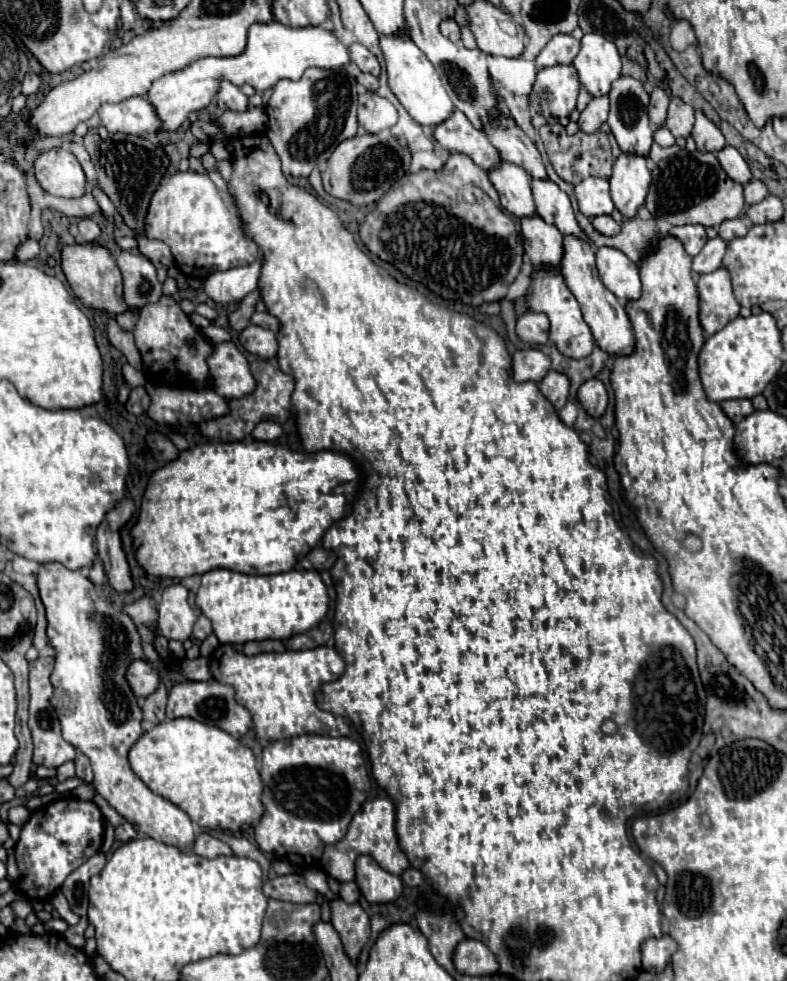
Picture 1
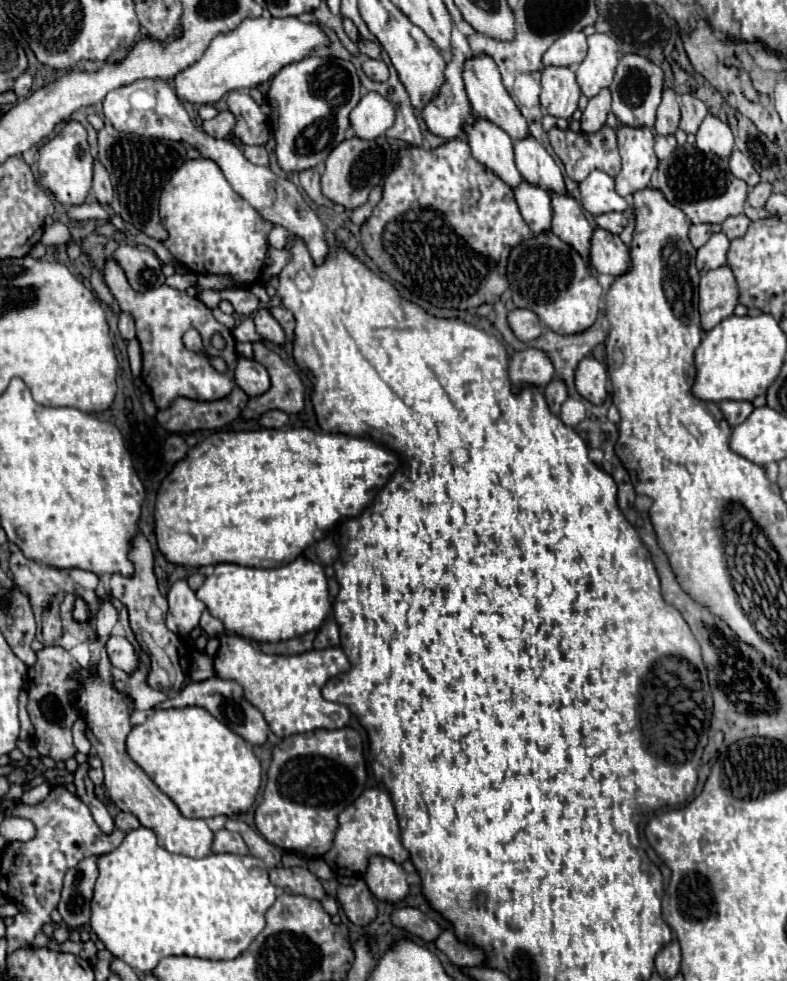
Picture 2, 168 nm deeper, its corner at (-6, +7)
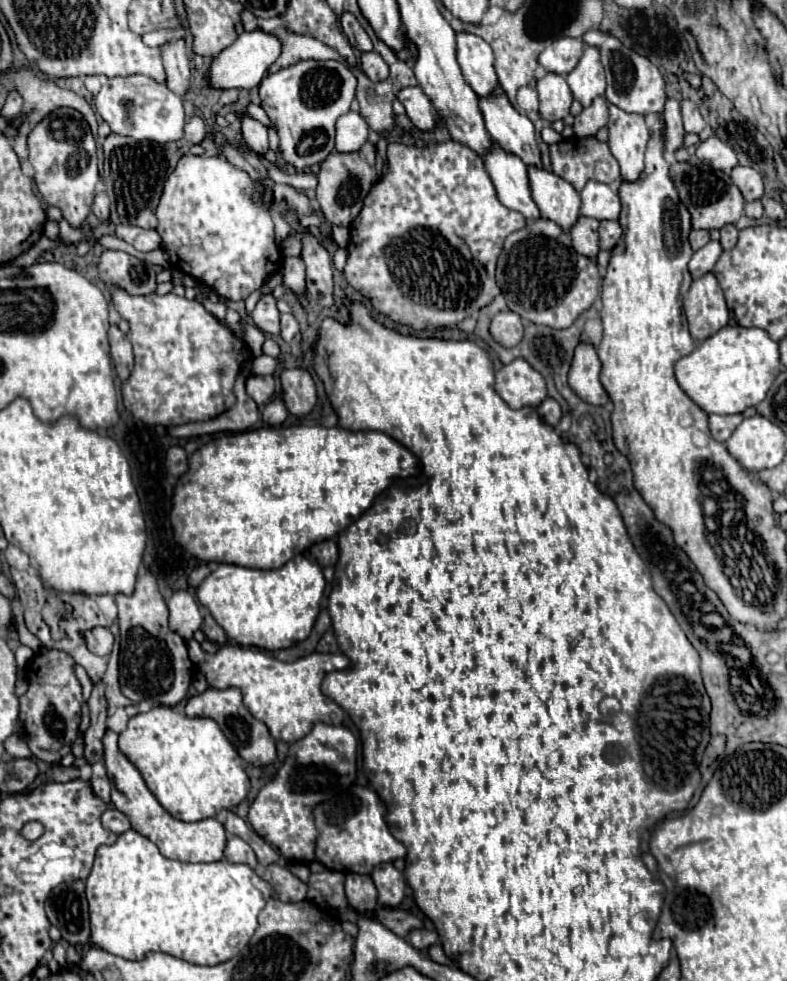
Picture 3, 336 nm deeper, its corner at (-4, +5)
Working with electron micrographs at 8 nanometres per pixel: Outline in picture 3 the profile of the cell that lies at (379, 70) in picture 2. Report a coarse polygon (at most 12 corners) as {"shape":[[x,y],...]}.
{"shape":[[363,52],[359,66],[373,82],[389,76],[377,52]]}

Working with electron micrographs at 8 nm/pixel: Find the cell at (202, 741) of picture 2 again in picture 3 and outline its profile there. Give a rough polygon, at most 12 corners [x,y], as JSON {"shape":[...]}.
{"shape":[[129,718],[119,750],[159,804],[197,822],[249,792],[211,718]]}

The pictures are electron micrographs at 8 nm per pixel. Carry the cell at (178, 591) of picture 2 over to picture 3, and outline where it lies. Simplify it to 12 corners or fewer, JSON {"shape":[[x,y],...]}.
{"shape":[[187,590],[171,596],[169,628],[191,640],[203,622]]}

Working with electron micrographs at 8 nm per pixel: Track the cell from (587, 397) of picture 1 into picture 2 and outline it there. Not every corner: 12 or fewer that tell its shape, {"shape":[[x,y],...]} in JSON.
{"shape":[[581,360],[577,392],[591,404],[609,396],[605,364]]}

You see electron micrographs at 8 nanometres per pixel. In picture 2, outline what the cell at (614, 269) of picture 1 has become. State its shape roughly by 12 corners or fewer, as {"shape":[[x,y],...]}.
{"shape":[[597,228],[589,262],[599,274],[623,276],[631,250],[619,236]]}

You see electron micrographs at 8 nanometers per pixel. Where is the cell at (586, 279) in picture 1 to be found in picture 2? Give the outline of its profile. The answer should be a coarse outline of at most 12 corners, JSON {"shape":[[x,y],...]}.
{"shape":[[551,192],[551,230],[587,260],[593,226],[573,196]]}

